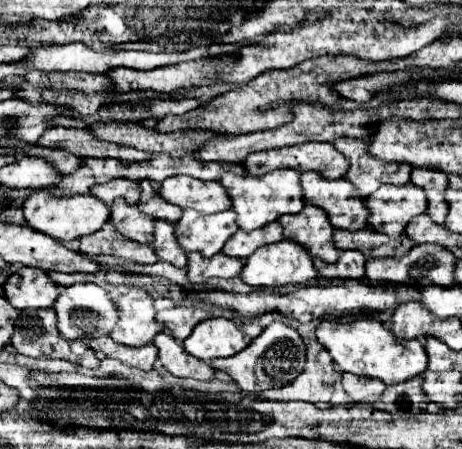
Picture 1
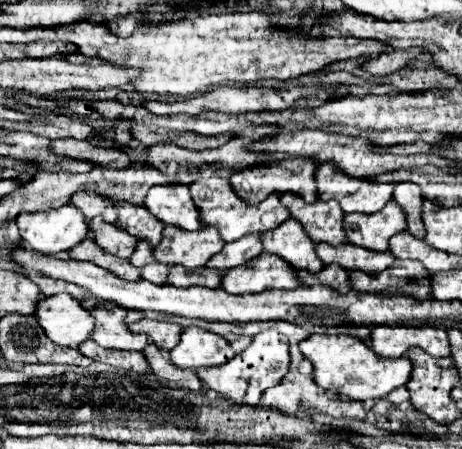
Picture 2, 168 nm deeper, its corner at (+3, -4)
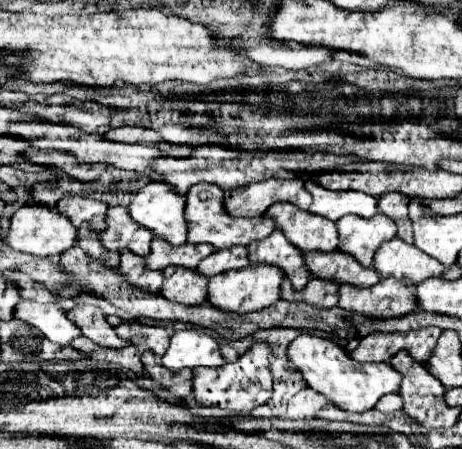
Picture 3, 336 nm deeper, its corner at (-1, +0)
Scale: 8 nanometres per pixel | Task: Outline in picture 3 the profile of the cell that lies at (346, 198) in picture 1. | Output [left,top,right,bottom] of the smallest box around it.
[266,204,338,252]

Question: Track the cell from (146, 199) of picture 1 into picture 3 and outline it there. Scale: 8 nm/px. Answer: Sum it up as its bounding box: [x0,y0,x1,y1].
[100,206,152,256]

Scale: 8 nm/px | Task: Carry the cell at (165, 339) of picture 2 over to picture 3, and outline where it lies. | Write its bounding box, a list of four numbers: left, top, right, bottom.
[116,320,170,356]

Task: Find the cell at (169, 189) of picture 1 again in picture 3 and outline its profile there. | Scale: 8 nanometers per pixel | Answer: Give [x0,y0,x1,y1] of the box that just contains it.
[128,182,186,246]

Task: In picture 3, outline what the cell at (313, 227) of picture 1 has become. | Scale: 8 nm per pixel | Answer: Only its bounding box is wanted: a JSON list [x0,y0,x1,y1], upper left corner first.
[248,230,310,290]

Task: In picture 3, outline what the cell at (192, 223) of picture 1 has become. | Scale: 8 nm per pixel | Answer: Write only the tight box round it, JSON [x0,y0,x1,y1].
[146,238,216,270]

